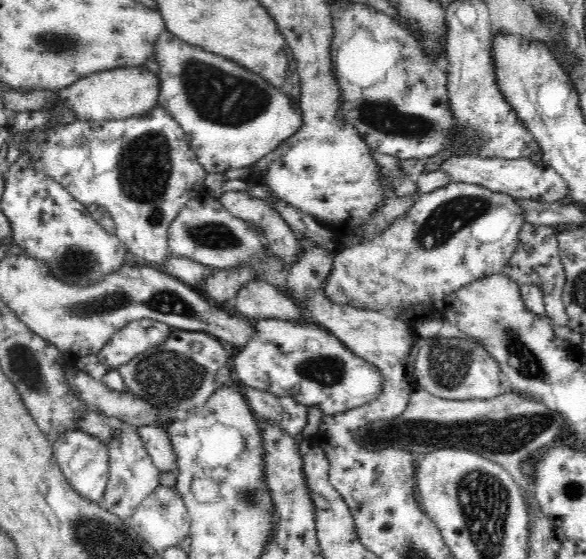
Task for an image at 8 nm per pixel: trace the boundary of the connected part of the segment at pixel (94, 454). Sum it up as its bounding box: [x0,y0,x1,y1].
[52,429,109,504]

